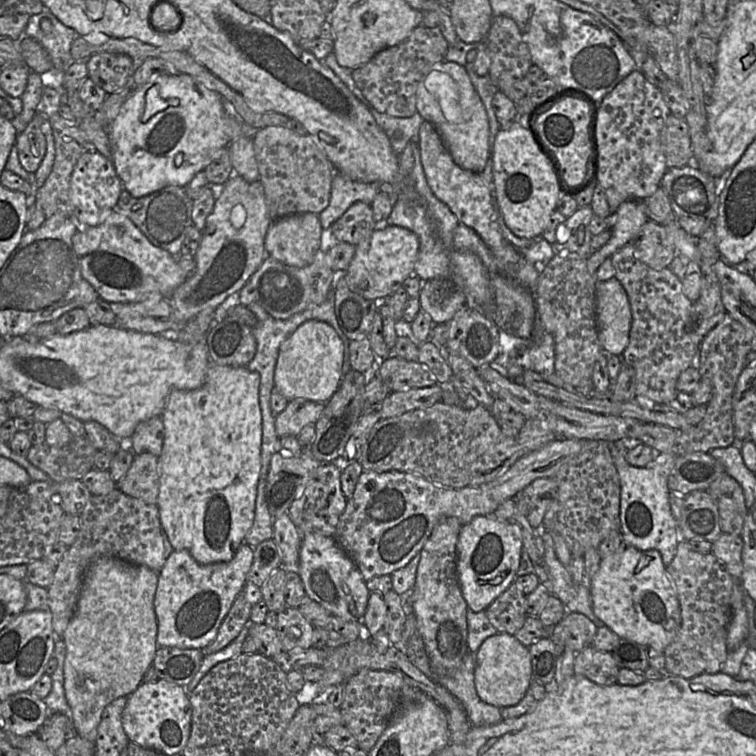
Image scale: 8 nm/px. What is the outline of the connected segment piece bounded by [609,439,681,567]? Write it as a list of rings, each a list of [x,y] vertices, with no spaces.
[[[621,439],[609,443],[621,486],[620,531],[628,546],[640,551],[657,550],[661,554],[664,566],[667,567],[672,562],[677,545],[681,541],[678,522],[671,512],[670,491],[667,486],[668,476],[677,456],[671,453],[657,453],[655,459],[645,467],[637,468],[625,459],[625,452],[637,444],[640,444],[638,439]]]

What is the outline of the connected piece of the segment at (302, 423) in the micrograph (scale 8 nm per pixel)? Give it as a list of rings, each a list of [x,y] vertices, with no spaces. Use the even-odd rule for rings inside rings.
[[[294,399],[288,402],[285,409],[275,417],[275,430],[279,438],[284,436],[298,437],[301,430],[315,424],[319,419],[325,403],[306,399]]]

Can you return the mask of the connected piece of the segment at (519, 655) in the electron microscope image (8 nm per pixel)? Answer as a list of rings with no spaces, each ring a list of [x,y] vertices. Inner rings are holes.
[[[497,633],[489,637],[476,654],[474,680],[477,694],[483,702],[498,708],[517,705],[533,682],[529,649],[513,635]]]

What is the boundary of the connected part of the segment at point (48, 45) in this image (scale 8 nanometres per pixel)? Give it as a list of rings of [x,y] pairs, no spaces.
[[[48,8],[31,15],[24,32],[44,47],[56,71],[65,72],[74,62],[71,46],[79,35],[74,29],[65,26]]]

